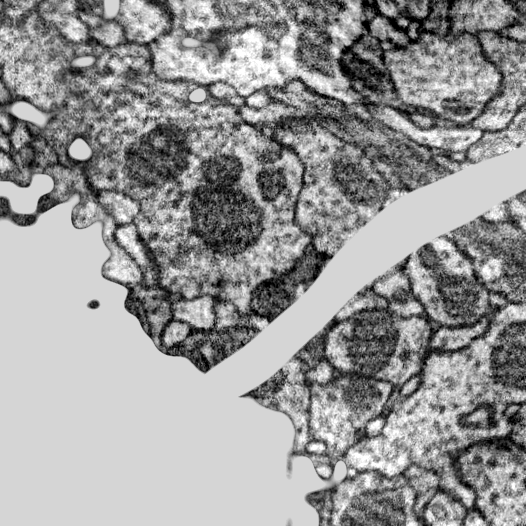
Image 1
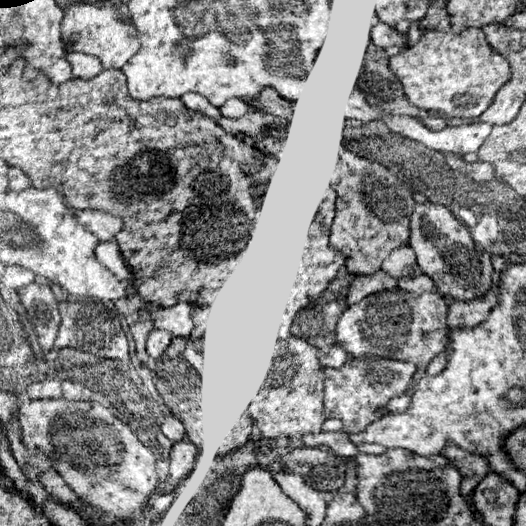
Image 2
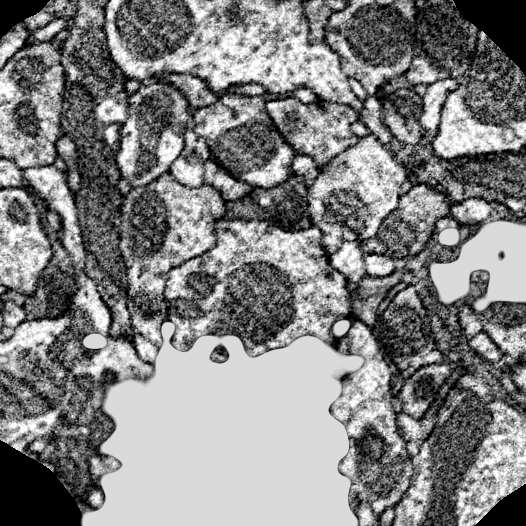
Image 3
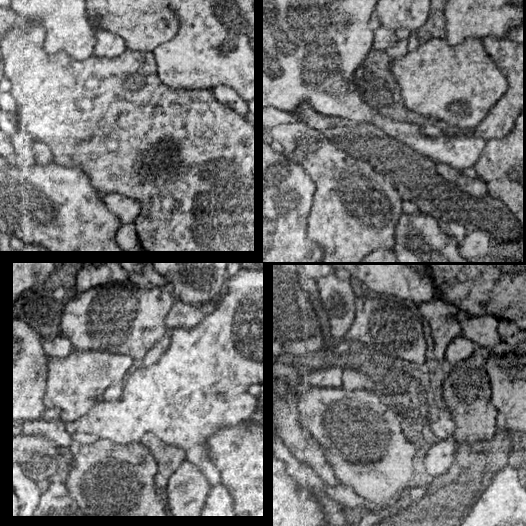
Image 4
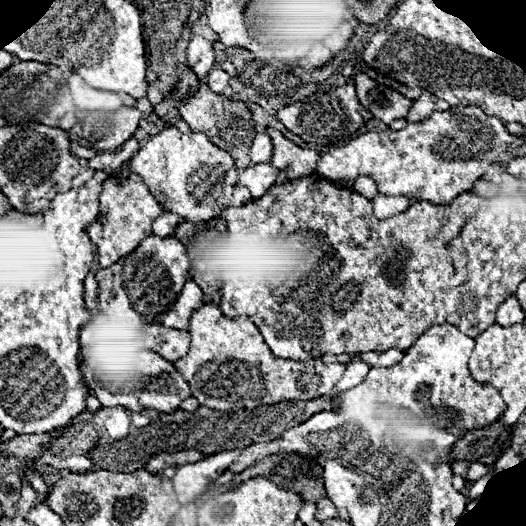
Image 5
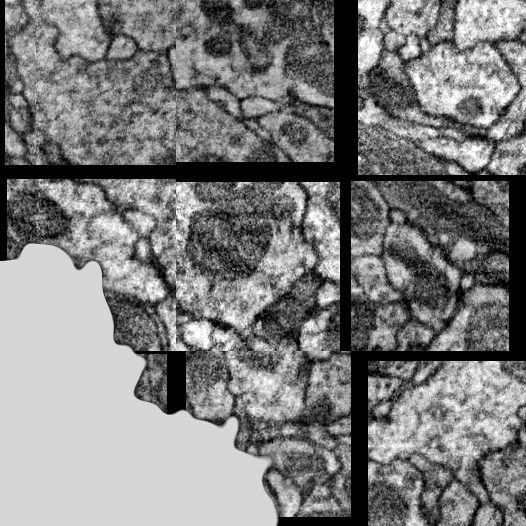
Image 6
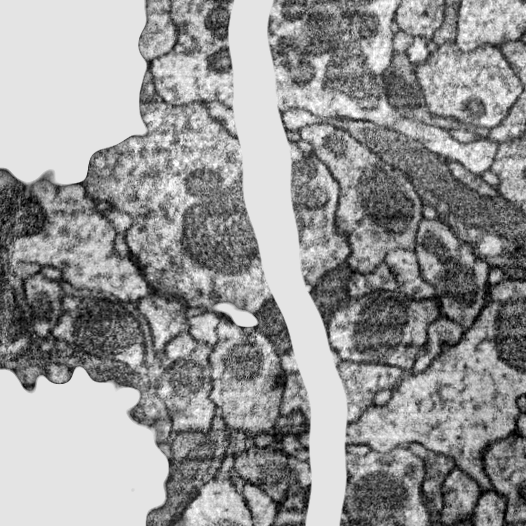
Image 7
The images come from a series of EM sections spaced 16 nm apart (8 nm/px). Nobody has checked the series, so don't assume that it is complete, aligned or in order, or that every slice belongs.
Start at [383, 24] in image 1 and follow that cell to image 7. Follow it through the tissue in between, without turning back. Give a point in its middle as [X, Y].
[401, 43]

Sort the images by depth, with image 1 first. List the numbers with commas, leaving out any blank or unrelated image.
1, 2, 3, 4, 5, 6, 7

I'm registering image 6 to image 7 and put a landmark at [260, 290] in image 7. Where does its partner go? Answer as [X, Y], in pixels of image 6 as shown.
[262, 295]

